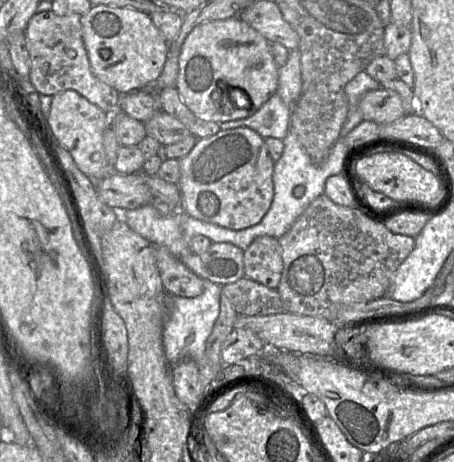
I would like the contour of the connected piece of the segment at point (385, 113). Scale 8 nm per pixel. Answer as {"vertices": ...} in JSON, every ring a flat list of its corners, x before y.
{"vertices":[[383,87,363,94,359,109,363,120,371,120,378,124,388,124,406,115,400,96]]}

